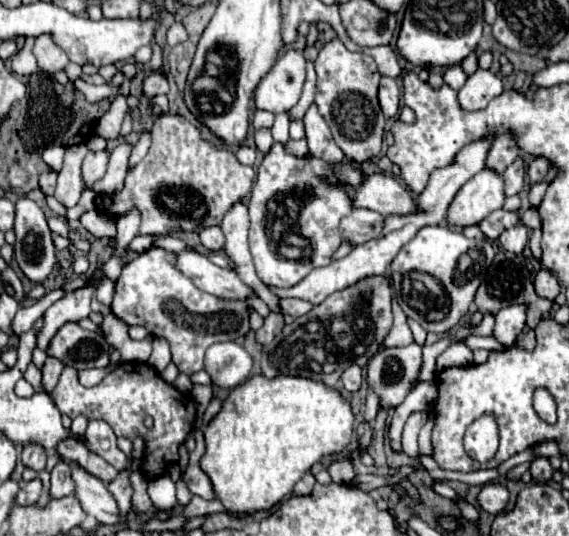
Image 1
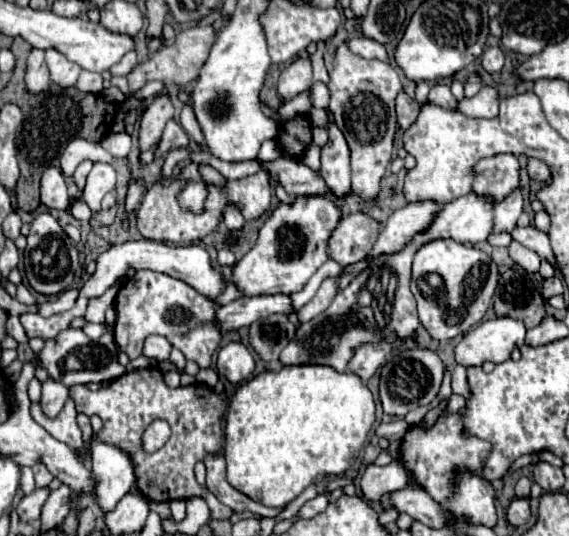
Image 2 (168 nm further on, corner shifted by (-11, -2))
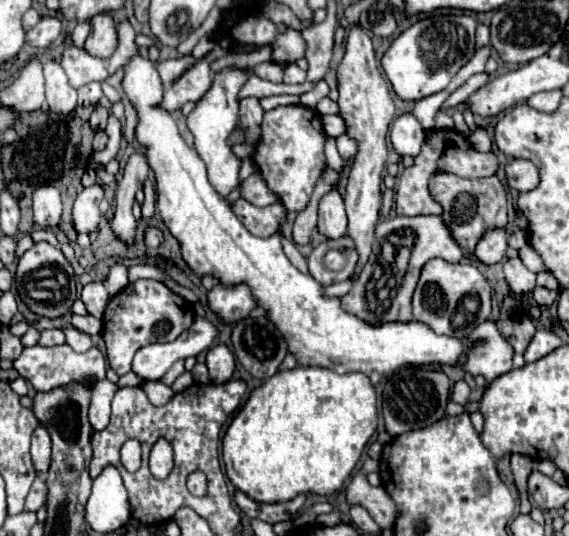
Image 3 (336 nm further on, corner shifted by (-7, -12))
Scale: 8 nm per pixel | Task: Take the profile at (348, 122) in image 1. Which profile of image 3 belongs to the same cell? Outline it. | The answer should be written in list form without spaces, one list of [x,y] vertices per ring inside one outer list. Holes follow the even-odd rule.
[[[353,26],[349,30],[347,52],[339,64],[337,80],[339,80],[341,116],[349,126],[347,134],[351,138],[359,140],[359,152],[355,156],[351,176],[347,182],[347,192],[345,192],[345,210],[347,210],[347,220],[349,220],[347,236],[355,242],[355,248],[359,252],[359,260],[357,260],[355,272],[351,276],[357,276],[363,270],[363,266],[371,254],[371,244],[375,238],[375,224],[379,220],[379,208],[381,208],[381,178],[383,178],[385,160],[387,160],[385,134],[387,134],[389,122],[395,114],[389,84],[377,70],[371,38],[367,36],[367,32],[363,32],[357,26]]]

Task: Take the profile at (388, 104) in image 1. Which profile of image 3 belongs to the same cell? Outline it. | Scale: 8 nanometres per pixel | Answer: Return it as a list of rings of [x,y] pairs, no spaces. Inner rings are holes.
[[[403,114],[393,122],[391,144],[399,156],[417,156],[421,152],[423,128],[413,114]]]

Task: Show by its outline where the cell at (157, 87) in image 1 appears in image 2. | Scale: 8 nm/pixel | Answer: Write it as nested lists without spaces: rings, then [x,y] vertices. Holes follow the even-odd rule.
[[[159,94],[153,98],[153,102],[145,108],[141,130],[139,130],[139,144],[141,150],[147,150],[155,144],[155,140],[163,134],[163,128],[167,120],[173,118],[173,102],[167,94]]]

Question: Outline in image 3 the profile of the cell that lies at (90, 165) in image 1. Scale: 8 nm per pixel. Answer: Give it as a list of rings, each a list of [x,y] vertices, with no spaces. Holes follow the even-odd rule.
[[[89,186],[85,188],[75,204],[73,204],[73,226],[77,232],[95,232],[99,222],[101,222],[101,212],[99,212],[99,202],[103,198],[103,188],[101,186]]]

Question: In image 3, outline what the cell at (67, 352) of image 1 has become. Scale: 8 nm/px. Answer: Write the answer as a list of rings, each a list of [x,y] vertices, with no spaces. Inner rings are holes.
[[[67,344],[51,346],[51,348],[31,346],[31,348],[23,348],[21,356],[13,360],[13,368],[19,372],[21,378],[29,380],[35,390],[49,392],[49,390],[53,390],[57,386],[65,386],[65,384],[75,382],[75,380],[77,382],[87,382],[87,380],[97,382],[97,380],[103,380],[105,378],[105,356],[97,348],[91,348],[89,352],[77,354]]]

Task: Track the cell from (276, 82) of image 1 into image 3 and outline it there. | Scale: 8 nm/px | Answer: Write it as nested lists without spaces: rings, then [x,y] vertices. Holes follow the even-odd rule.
[[[295,62],[285,68],[285,76],[283,76],[285,84],[299,84],[299,82],[305,82],[305,80],[307,80],[307,72],[301,70]]]

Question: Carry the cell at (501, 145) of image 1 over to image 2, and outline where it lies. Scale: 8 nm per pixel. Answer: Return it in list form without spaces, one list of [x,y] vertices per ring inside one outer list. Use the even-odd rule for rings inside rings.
[[[497,154],[491,158],[483,158],[475,166],[475,182],[473,192],[487,194],[495,202],[501,202],[513,188],[519,186],[519,170],[521,164],[515,154]]]

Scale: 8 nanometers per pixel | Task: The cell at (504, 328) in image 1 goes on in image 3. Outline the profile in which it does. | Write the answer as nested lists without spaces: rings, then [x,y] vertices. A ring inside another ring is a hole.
[[[487,320],[475,328],[469,340],[483,340],[483,344],[473,348],[465,360],[465,370],[473,376],[481,374],[487,382],[493,382],[513,368],[513,348],[507,340],[503,340],[493,320]]]

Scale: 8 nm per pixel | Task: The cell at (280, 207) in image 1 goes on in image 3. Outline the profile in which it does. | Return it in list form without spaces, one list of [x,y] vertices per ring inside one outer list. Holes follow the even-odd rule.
[[[217,284],[209,294],[207,294],[207,304],[213,314],[223,324],[235,324],[239,320],[245,320],[247,314],[257,308],[257,304],[251,298],[251,290],[245,284],[239,284],[231,290],[223,288]]]

